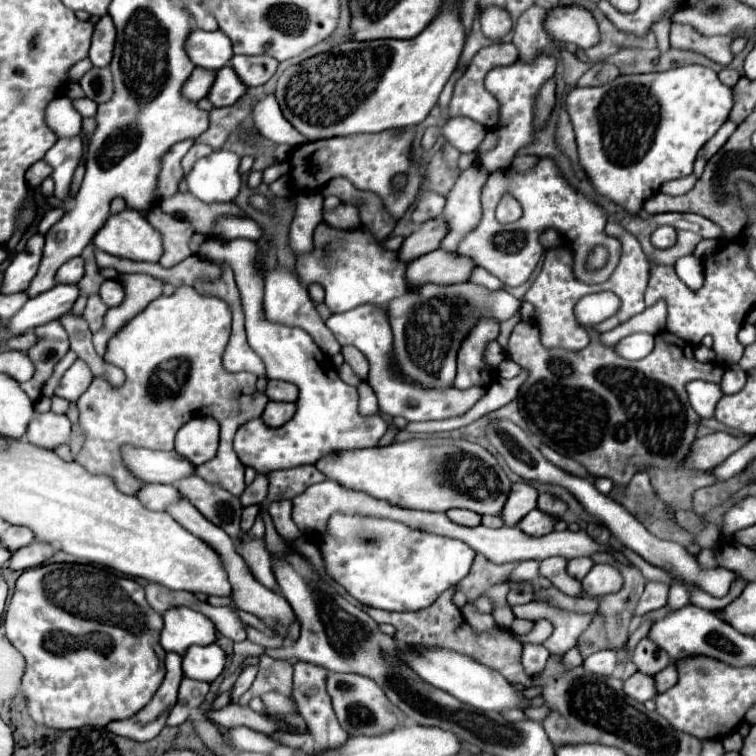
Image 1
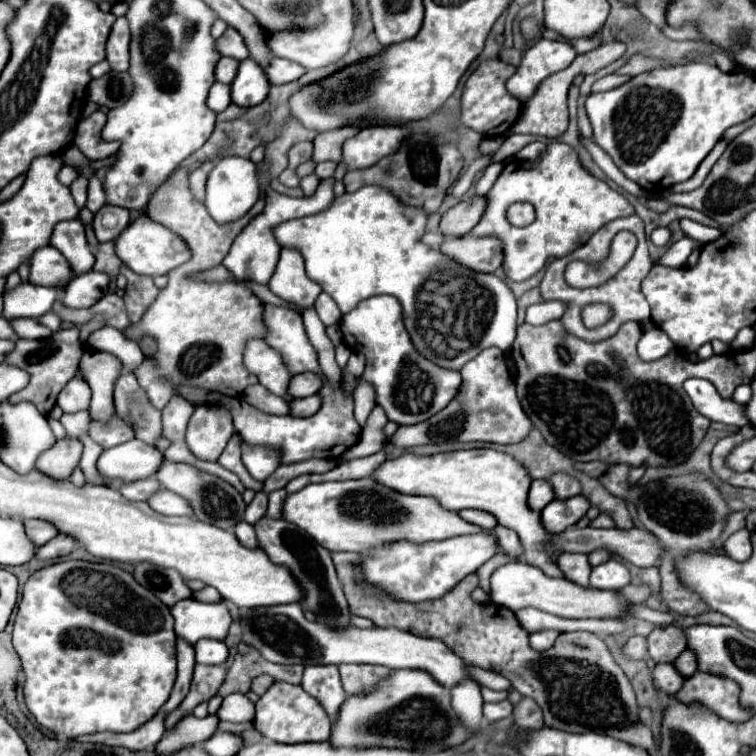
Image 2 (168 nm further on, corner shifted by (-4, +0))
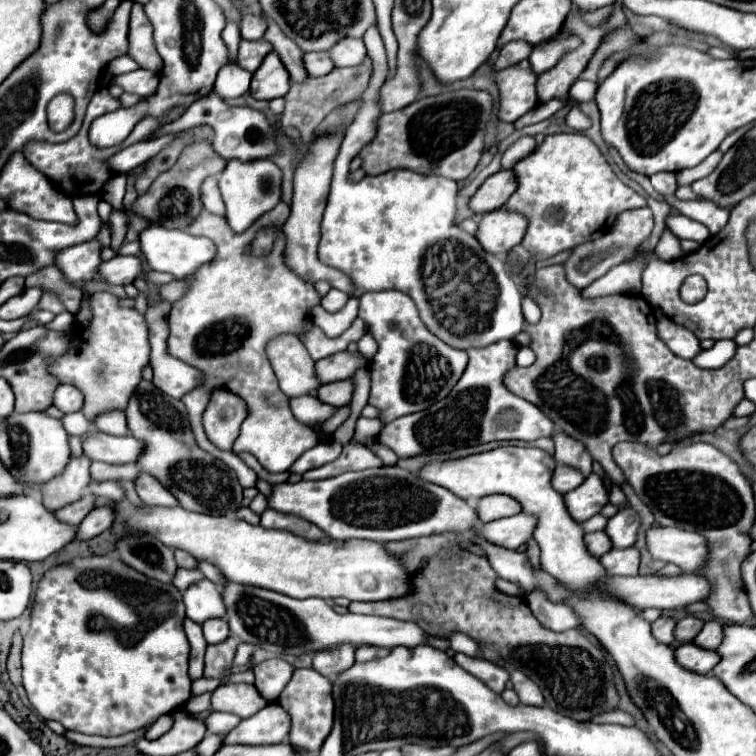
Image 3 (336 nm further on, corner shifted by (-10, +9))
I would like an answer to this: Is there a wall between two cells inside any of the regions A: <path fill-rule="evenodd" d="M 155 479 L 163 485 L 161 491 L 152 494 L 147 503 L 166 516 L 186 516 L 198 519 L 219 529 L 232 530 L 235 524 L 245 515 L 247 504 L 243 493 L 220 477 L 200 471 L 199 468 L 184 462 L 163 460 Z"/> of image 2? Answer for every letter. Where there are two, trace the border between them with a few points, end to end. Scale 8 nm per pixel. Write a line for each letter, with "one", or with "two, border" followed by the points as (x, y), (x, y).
A: two, border (163, 488), (180, 494), (189, 503), (195, 517)

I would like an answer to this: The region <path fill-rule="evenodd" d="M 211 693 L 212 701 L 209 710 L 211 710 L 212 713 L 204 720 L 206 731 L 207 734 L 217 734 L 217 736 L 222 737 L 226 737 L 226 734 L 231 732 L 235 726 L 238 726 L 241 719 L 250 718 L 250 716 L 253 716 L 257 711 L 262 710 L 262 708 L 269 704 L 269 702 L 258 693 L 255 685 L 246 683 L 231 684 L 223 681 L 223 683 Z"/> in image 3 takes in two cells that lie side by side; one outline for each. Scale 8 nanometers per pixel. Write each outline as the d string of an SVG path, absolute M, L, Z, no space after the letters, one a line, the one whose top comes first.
M223 681L223 683L211 693L212 701L209 709L211 712L232 714L236 715L236 717L240 717L240 719L250 718L250 716L253 716L257 711L262 710L262 708L269 704L269 702L258 693L255 685L246 683L231 684Z
M212 712L205 720L207 734L226 737L235 726L240 724L240 717L223 712Z

